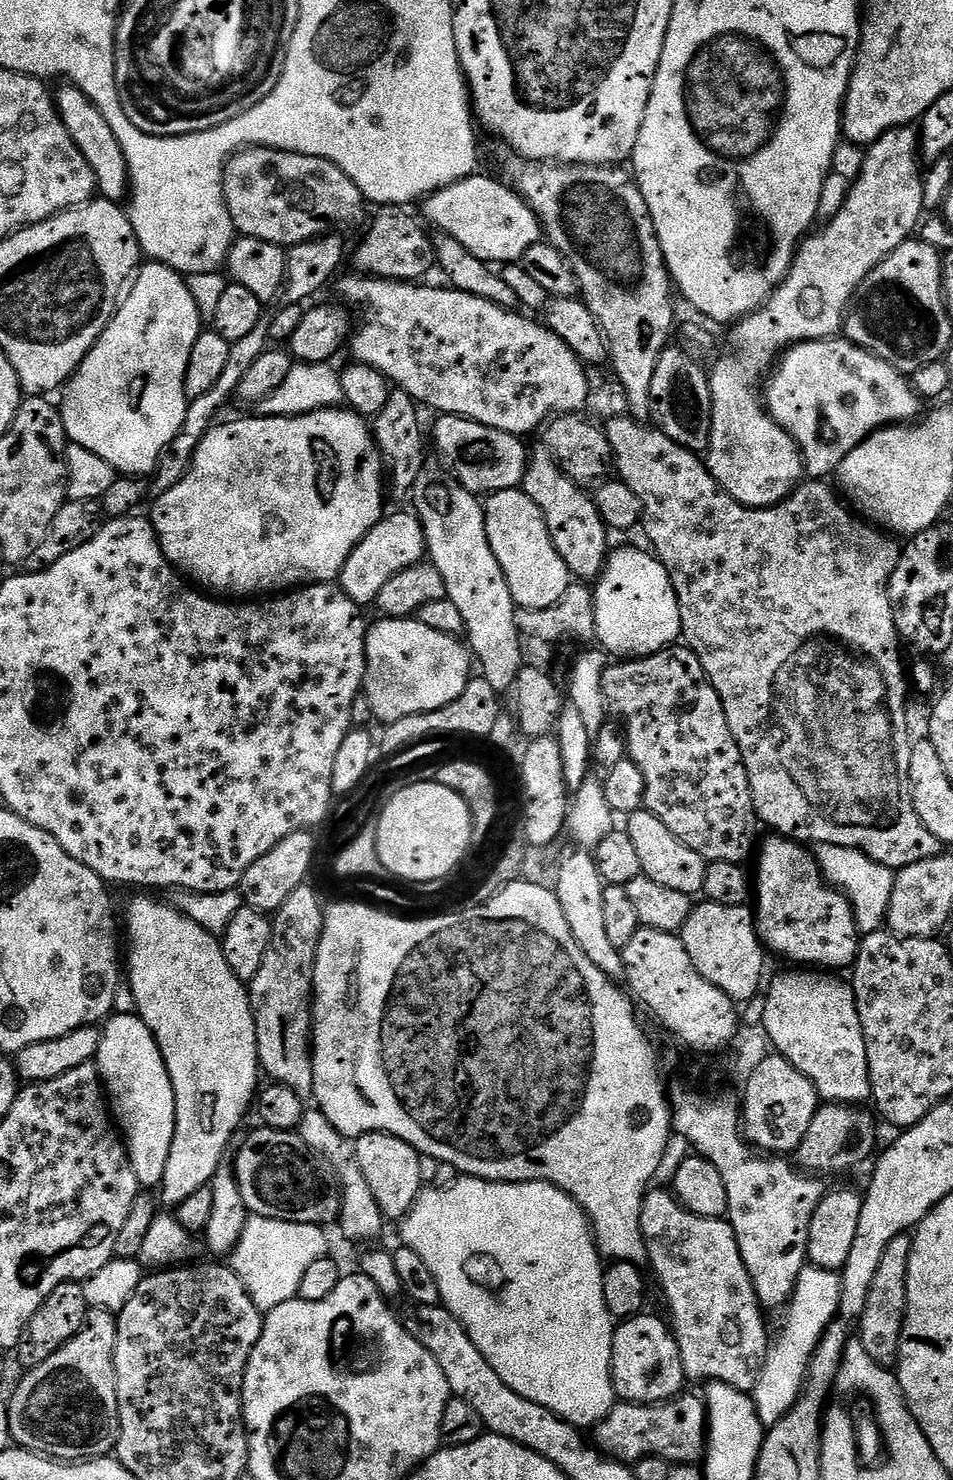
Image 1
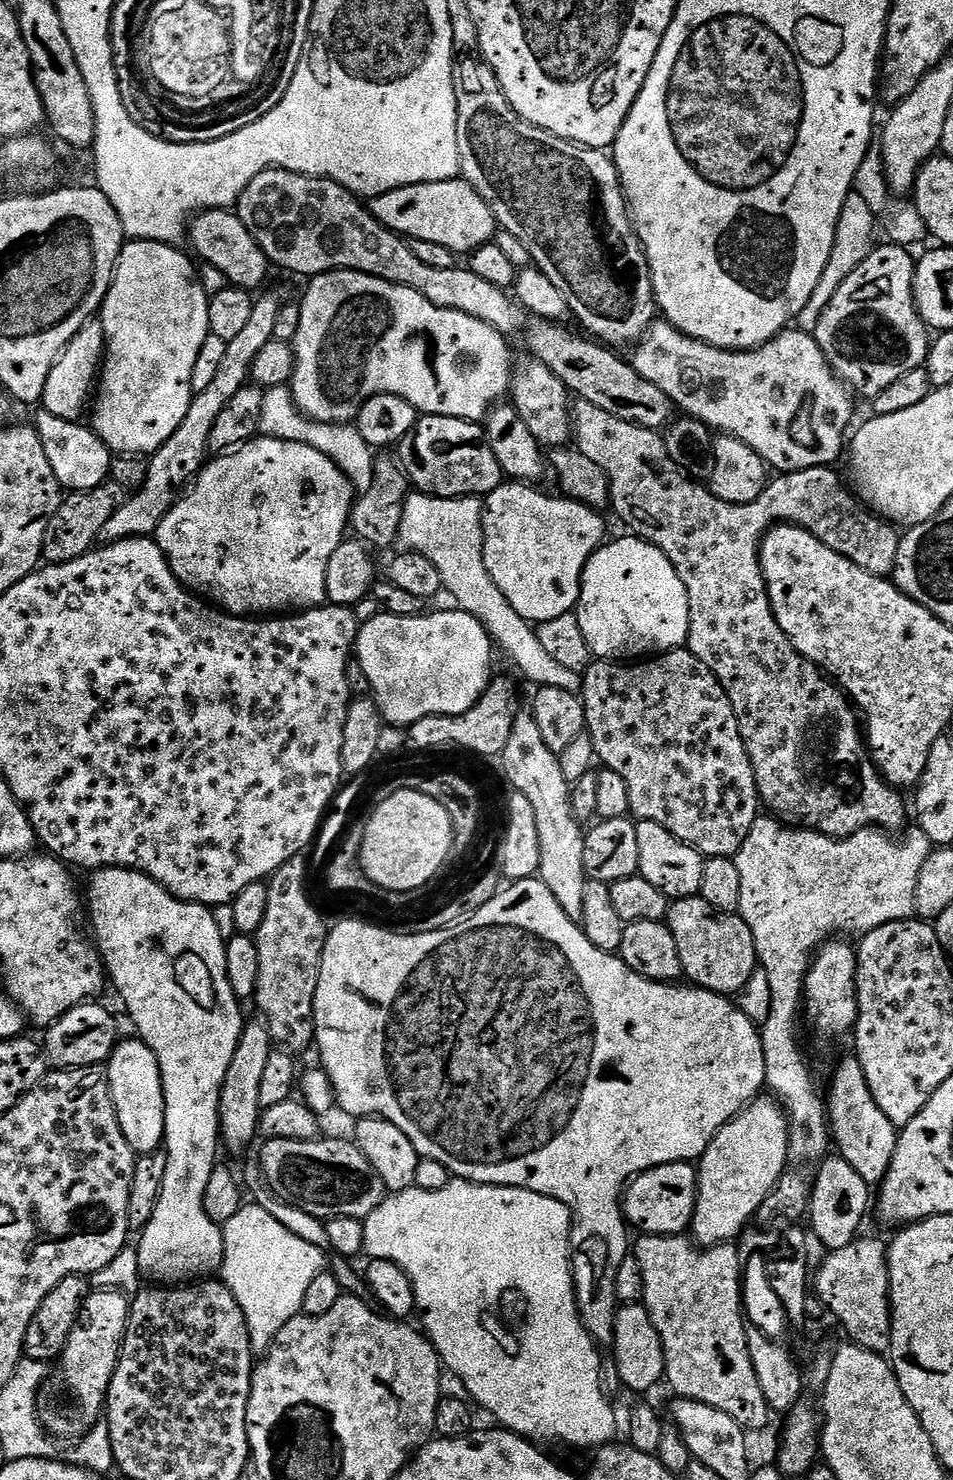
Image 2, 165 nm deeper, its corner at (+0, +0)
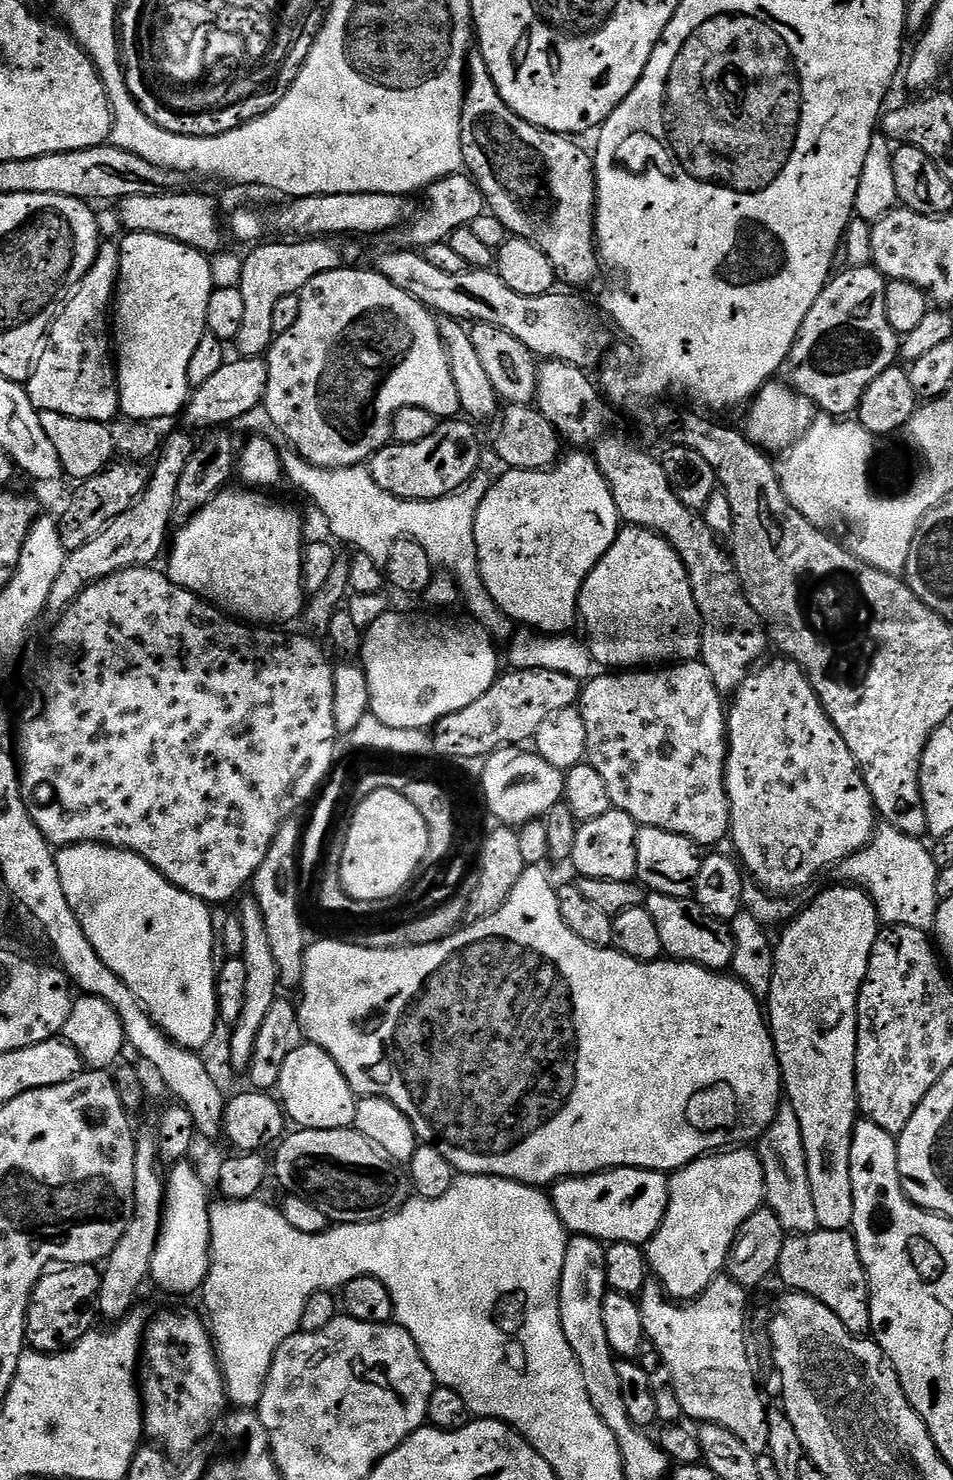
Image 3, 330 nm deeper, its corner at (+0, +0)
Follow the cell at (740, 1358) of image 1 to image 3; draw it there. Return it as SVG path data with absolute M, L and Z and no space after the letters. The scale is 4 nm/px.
M721 1274L696 1299L677 1302L666 1295L656 1279L650 1278L638 1303L645 1337L670 1370L674 1394L678 1394L684 1416L700 1424L722 1426L740 1439L746 1450L764 1454L768 1450L769 1409L764 1408L748 1361L748 1340L744 1337L748 1296L738 1281Z

